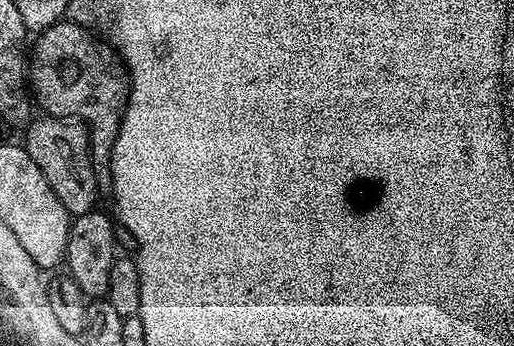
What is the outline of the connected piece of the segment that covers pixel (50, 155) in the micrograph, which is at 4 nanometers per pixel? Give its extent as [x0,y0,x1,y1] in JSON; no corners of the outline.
[24,117,98,217]

